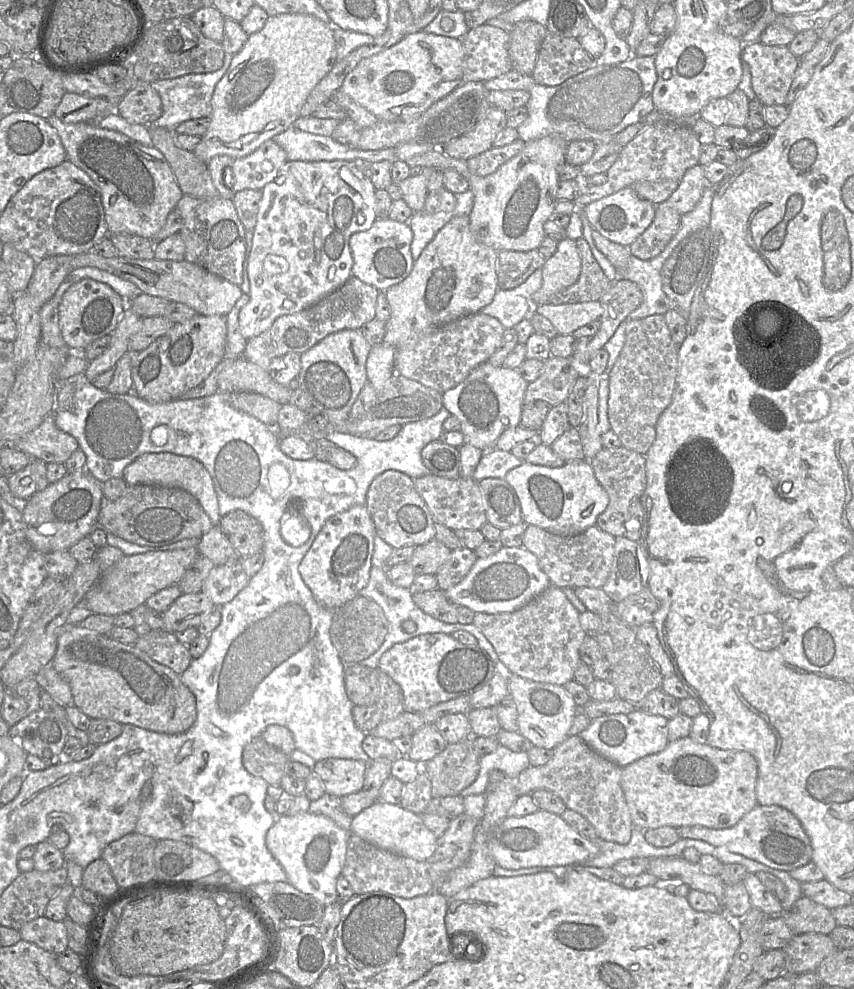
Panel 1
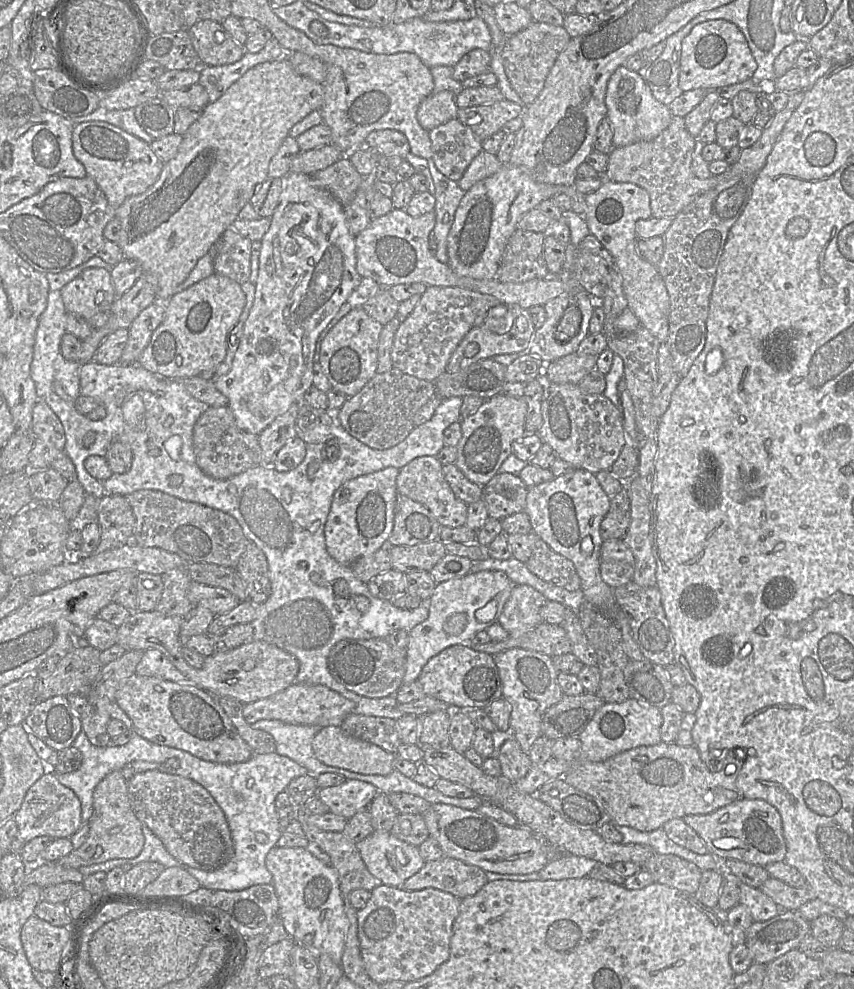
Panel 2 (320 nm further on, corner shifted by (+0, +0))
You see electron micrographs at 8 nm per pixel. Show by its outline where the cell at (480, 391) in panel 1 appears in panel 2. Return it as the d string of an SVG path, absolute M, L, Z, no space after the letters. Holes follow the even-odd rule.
M499 393L485 400L472 415L461 419L461 438L456 445L454 464L471 482L486 485L498 473L504 460L512 454L513 443L526 434L527 403L523 397Z

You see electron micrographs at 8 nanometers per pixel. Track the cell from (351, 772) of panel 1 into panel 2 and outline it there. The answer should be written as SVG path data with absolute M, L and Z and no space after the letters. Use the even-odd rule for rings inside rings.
M345 779L339 785L318 789L316 796L329 807L330 812L348 820L357 812L368 808L378 793L377 788L368 782L356 779Z

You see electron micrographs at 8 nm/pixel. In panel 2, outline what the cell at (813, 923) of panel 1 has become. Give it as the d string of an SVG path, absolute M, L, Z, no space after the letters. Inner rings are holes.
M780 910L775 917L766 921L754 921L746 932L746 945L754 963L768 964L777 957L796 949L800 942L810 934L810 921L798 911Z

